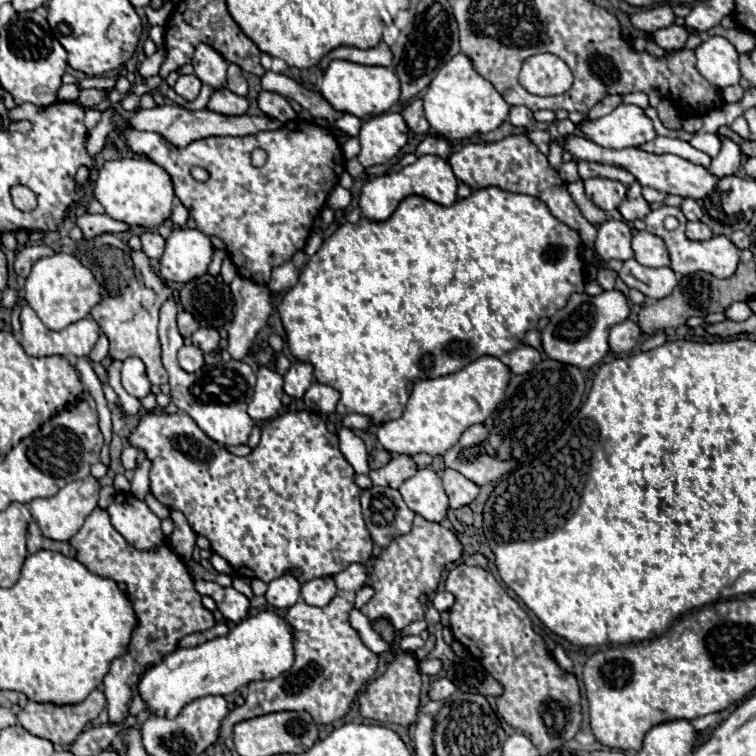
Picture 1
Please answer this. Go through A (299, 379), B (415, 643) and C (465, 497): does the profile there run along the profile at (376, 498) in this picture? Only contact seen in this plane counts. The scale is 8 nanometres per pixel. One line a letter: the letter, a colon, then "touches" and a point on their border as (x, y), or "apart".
A: apart
B: apart
C: apart

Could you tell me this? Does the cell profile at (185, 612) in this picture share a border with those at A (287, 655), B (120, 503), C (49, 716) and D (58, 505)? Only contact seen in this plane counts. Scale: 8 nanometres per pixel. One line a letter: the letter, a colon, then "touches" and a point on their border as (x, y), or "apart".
A: touches (152, 666)
B: touches (126, 540)
C: touches (105, 698)
D: touches (83, 523)

